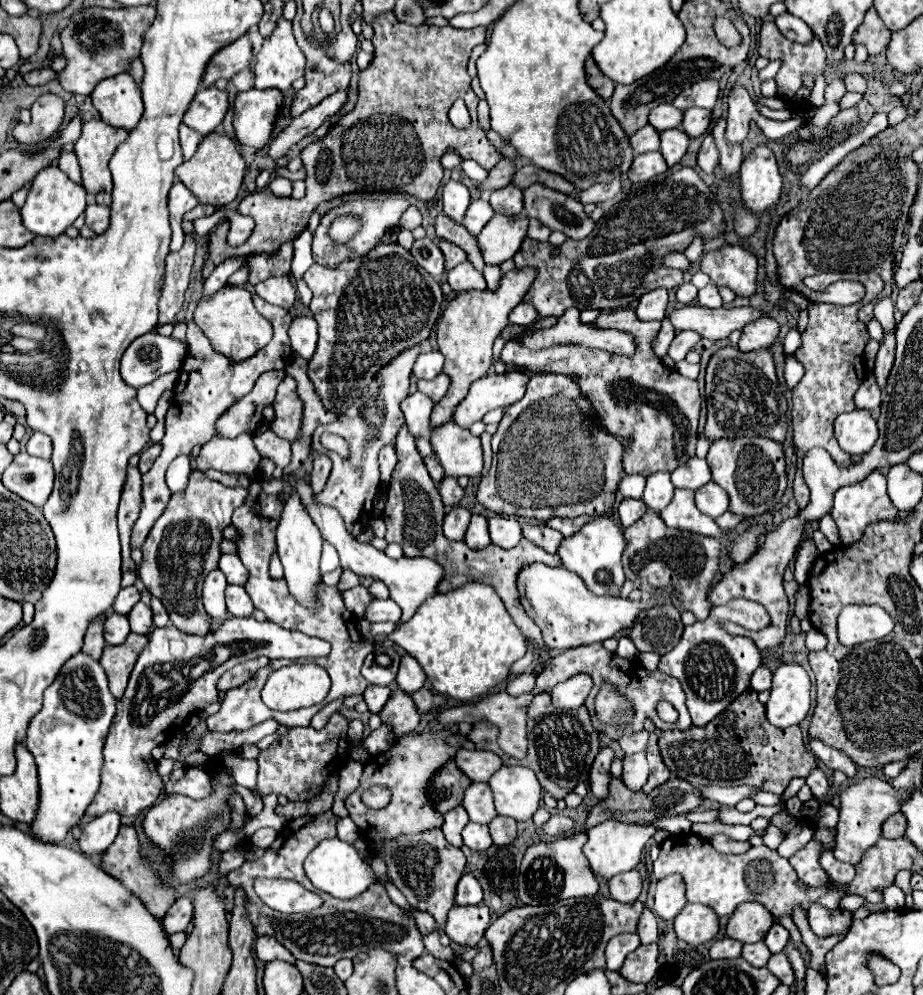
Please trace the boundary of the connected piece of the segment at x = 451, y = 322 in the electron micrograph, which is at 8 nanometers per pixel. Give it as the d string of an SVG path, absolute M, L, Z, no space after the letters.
M515 268L503 274L497 290L485 288L485 290L473 290L473 292L459 292L447 304L443 316L437 322L437 346L439 346L439 352L445 356L443 372L451 378L451 386L447 396L441 402L437 402L433 408L433 414L431 414L433 428L449 422L455 406L467 396L469 386L487 374L489 366L493 364L493 356L491 356L493 342L509 324L507 316L527 294L527 288L531 288L531 280L535 280L535 268L521 268L521 270Z

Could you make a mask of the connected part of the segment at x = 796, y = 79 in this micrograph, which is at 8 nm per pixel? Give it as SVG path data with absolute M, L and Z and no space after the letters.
M763 22L759 36L761 36L759 38L759 56L767 58L767 60L781 60L781 68L775 76L779 98L785 98L787 102L791 102L795 92L803 86L803 76L805 74L819 75L825 71L826 53L817 36L813 36L811 44L795 44L793 40L787 40L783 34L779 34L779 30L775 28L773 22Z

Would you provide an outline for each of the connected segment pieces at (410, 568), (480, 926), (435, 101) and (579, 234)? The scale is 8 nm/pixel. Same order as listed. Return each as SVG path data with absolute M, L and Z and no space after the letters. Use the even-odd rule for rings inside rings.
M303 478L295 480L297 484L297 494L303 502L303 506L307 508L309 516L315 520L321 536L325 542L329 542L331 546L335 546L335 550L339 552L341 558L341 568L347 568L351 572L355 572L357 576L369 576L369 578L377 578L381 582L385 582L385 586L391 592L391 600L397 602L397 606L403 610L403 618L397 623L397 629L417 612L417 608L435 594L435 588L443 576L443 568L429 558L401 558L401 560L391 560L389 556L385 556L383 552L379 552L377 548L373 548L371 544L359 544L345 528L343 518L339 516L339 512L335 512L335 508L331 506L323 506L323 504L315 504L315 494L311 490L311 484Z
M485 904L453 906L447 918L445 932L451 942L459 946L477 946L489 922L489 908Z
M387 12L387 14L379 14L375 18L373 30L375 30L375 36L373 36L375 54L373 54L373 62L365 70L359 72L359 100L357 100L355 108L351 112L347 112L345 116L341 116L331 126L331 130L327 132L325 138L309 144L301 152L303 168L305 168L307 194L301 200L277 198L269 190L263 190L263 192L259 190L259 192L245 196L237 210L239 210L239 214L251 216L255 220L255 230L253 230L251 238L243 246L231 248L225 242L227 220L221 222L215 230L211 230L211 234L209 234L209 258L205 262L203 272L201 272L203 278L207 278L211 274L211 270L227 258L253 256L253 254L275 254L281 244L295 240L307 228L311 214L323 202L329 202L337 196L353 194L353 192L363 192L363 194L405 192L405 194L411 194L411 196L425 200L425 202L433 200L445 170L439 160L449 148L455 150L463 160L479 162L485 170L491 170L503 158L503 154L499 154L489 144L485 132L479 128L479 122L477 122L479 98L471 90L471 86L469 86L471 76L467 74L467 62L469 62L471 48L485 42L485 28L483 26L477 26L471 30L461 30L461 28L453 28L453 26L445 26L445 28L431 26L431 28L421 30L421 26L403 24L395 18L393 12ZM457 96L461 96L465 100L467 110L471 114L471 126L467 130L457 130L447 118L447 112L449 112L451 104L457 100Z
M543 184L523 190L523 204L529 218L543 222L549 230L559 230L573 240L585 238L595 222L583 212L583 204L569 194L555 192Z

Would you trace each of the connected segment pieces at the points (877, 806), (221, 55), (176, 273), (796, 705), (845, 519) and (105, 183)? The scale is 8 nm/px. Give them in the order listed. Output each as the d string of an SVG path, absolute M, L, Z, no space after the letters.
M861 778L853 782L841 794L841 812L837 824L837 840L835 840L835 858L841 862L857 864L863 858L867 848L875 846L881 838L881 824L895 812L899 812L901 794L885 780L879 778Z
M241 36L239 40L235 40L233 44L225 46L223 50L219 50L211 58L211 62L207 66L207 72L203 76L203 86L211 86L221 78L231 80L237 72L249 68L251 56L253 56L253 52L251 52L249 38Z
M185 234L185 244L179 252L169 254L165 260L165 282L159 298L159 324L173 322L175 314L183 306L185 290L189 284L189 272L193 266L195 254L195 238L193 234Z
M781 664L773 672L767 718L777 728L799 724L809 712L809 676L799 664Z
M871 472L865 480L857 482L857 484L851 484L851 486L843 486L835 492L835 498L833 498L833 508L831 508L831 516L837 524L837 530L839 530L839 540L841 540L841 546L849 546L853 542L857 542L865 528L869 524L875 524L879 520L895 520L897 518L897 508L891 504L889 496L887 496L887 488L885 488L887 480L885 480L885 474L883 472Z
M103 120L83 122L81 136L75 142L75 154L81 166L83 186L89 194L111 192L113 182L107 164L127 134L125 128L113 128Z

